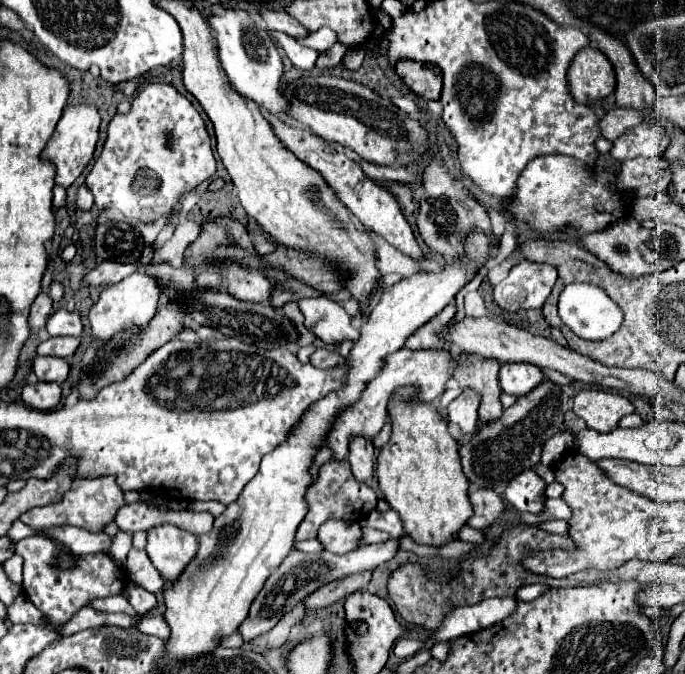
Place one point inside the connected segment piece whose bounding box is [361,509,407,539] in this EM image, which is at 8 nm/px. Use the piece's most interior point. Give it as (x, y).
(389, 521)

